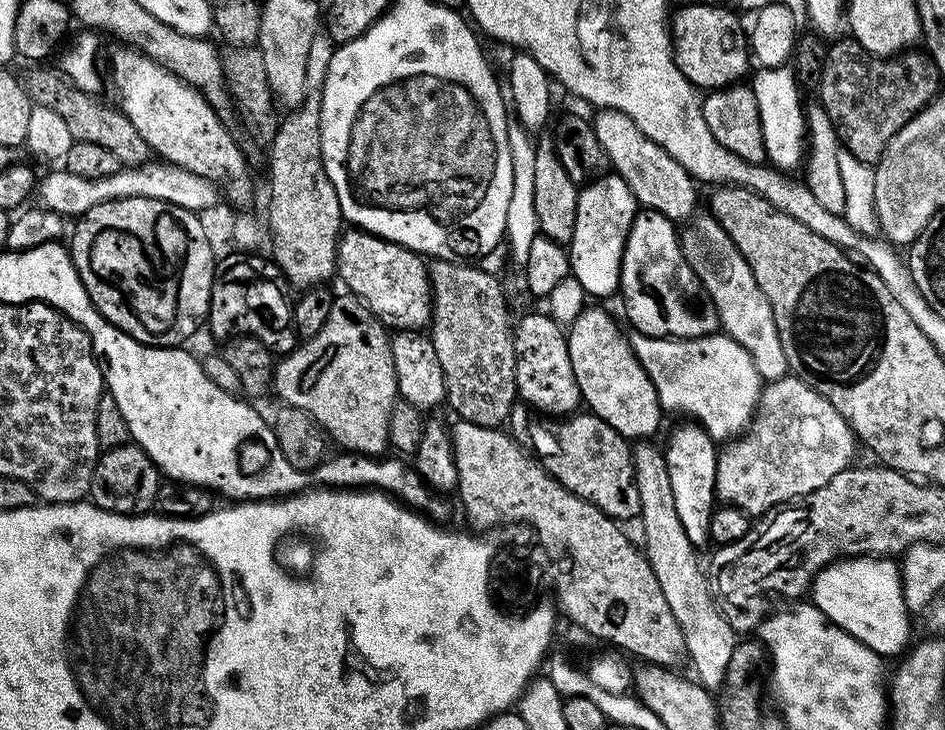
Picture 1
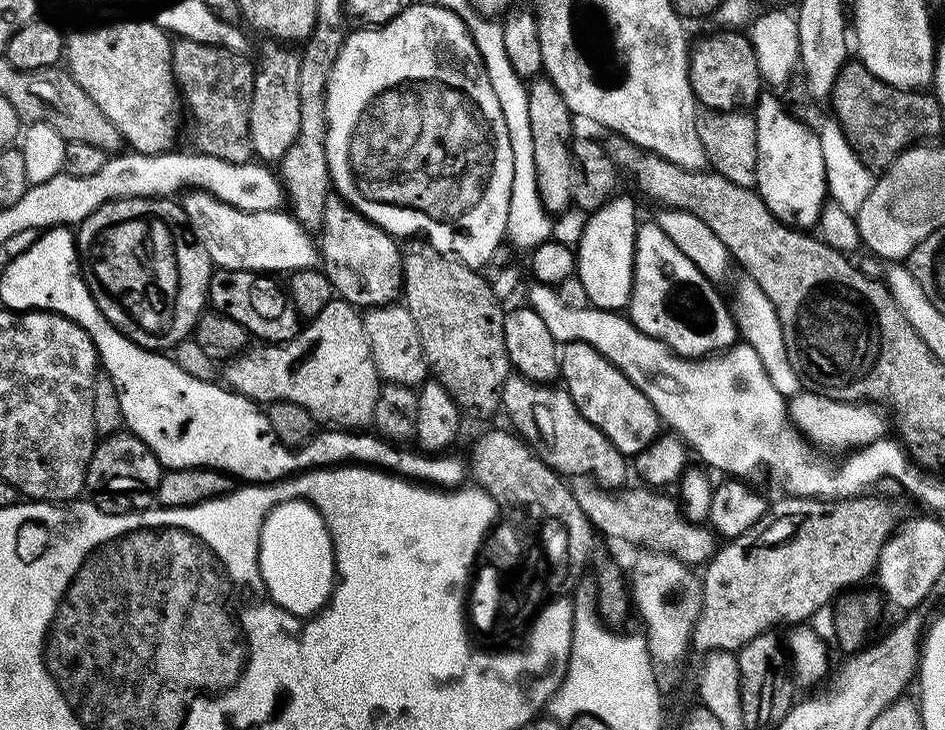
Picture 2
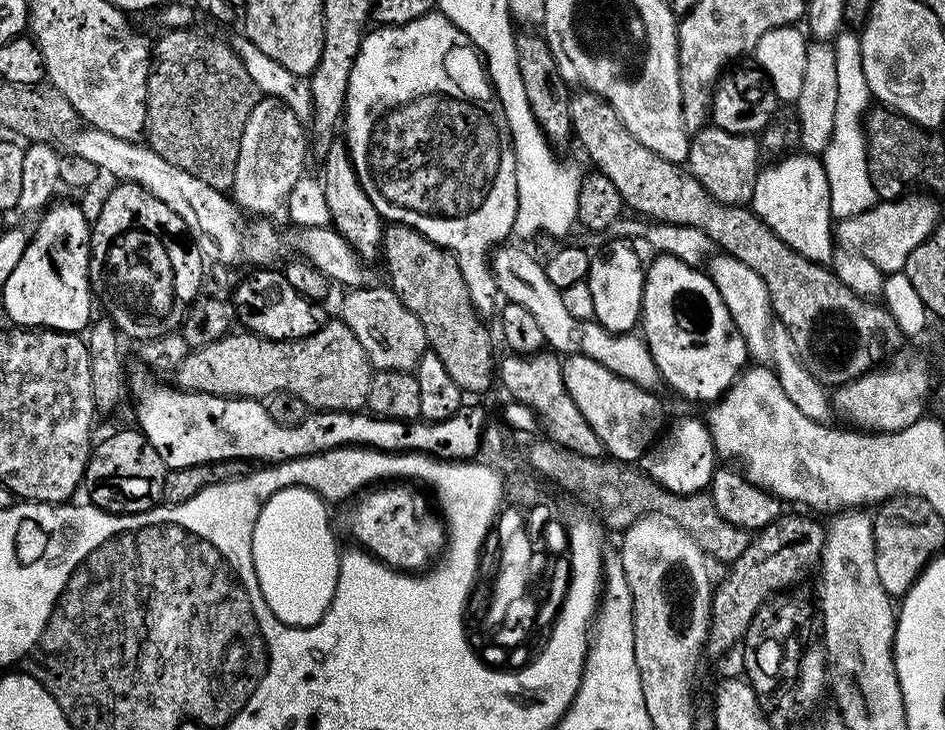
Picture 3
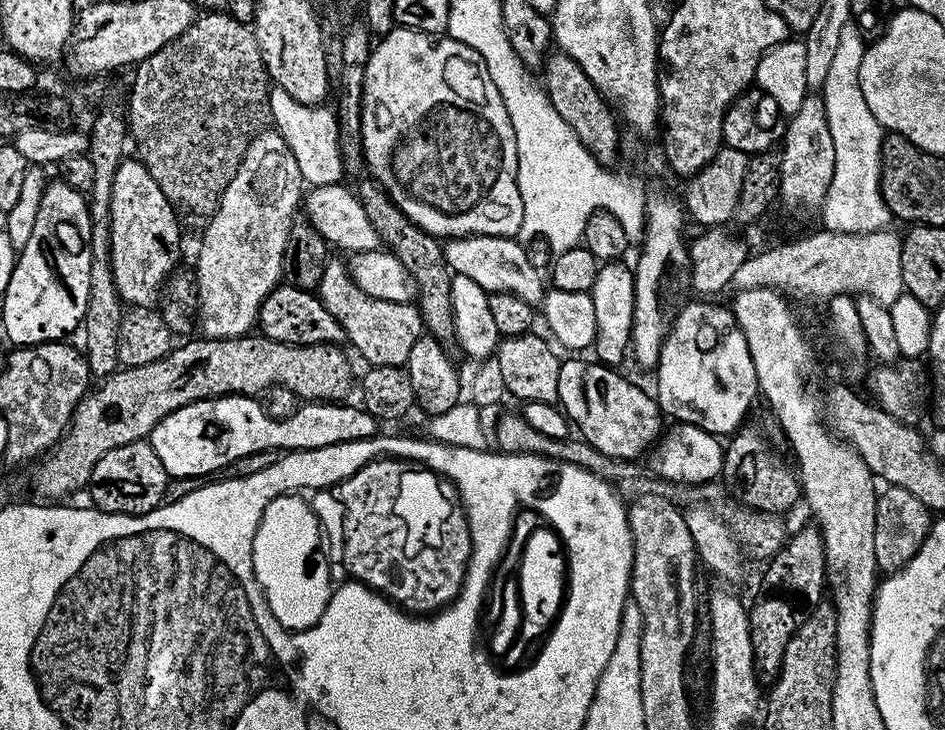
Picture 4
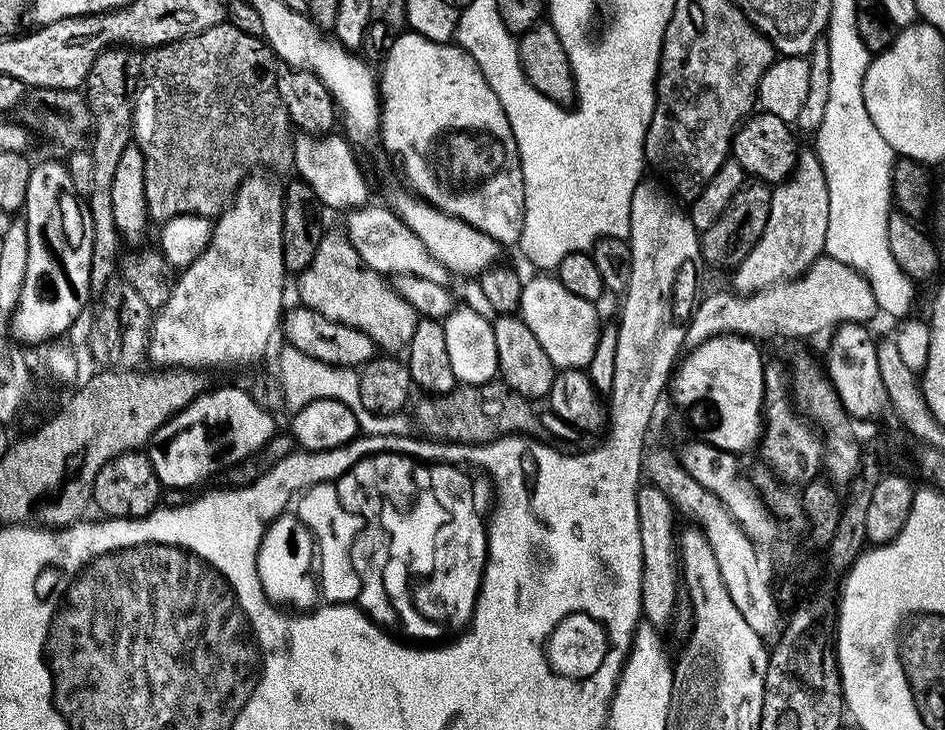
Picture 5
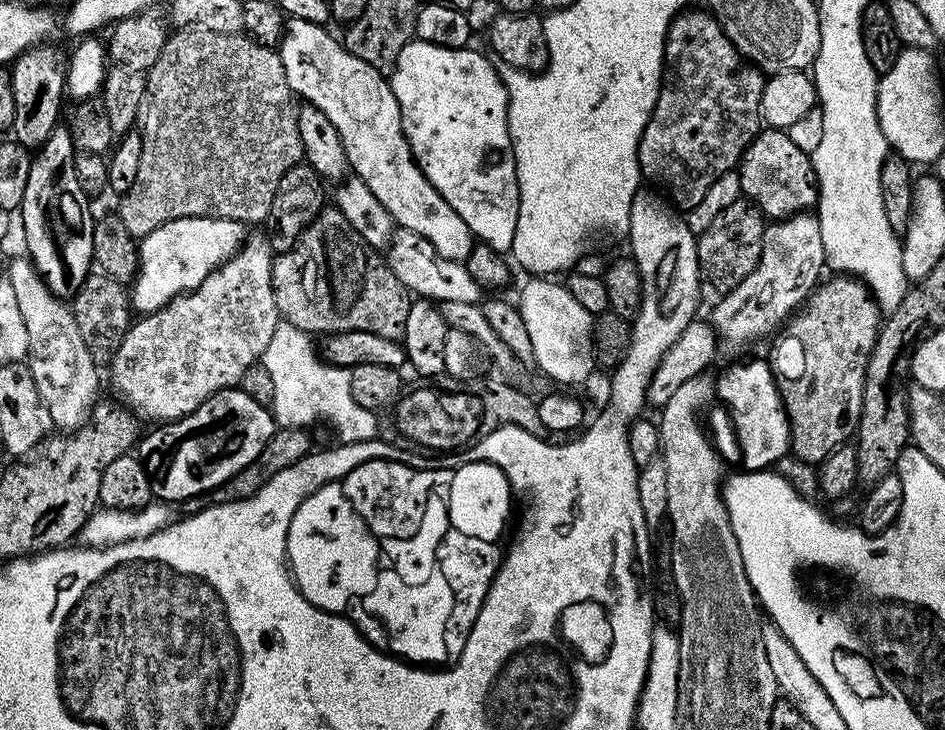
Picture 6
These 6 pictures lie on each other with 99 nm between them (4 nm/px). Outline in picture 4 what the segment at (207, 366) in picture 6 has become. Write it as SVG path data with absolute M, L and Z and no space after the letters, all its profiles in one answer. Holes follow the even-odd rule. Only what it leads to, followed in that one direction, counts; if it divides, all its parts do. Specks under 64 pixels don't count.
M265 130L258 133L250 142L230 186L226 186L219 206L207 221L208 229L200 240L194 279L198 301L198 328L204 331L201 333L205 337L229 340L235 336L249 335L257 327L262 302L281 283L286 238L297 215L296 207L299 204L301 207L305 188L306 183L298 170L298 162L278 131Z

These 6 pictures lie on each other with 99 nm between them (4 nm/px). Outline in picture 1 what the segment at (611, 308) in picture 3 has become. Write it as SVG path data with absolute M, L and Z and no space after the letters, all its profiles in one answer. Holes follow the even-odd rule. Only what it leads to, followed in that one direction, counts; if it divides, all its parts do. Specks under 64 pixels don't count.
M608 172L589 181L580 191L578 200L578 217L575 219L574 238L568 245L569 269L571 275L582 283L585 293L589 296L608 296L619 289L621 258L624 253L625 240L628 237L633 218L640 205L634 198L633 191L626 185L620 175Z

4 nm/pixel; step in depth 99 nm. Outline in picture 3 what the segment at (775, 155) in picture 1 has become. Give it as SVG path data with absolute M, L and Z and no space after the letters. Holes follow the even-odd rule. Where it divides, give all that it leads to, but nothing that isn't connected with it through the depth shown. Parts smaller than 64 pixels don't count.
M793 152L773 164L775 165L770 168L763 167L756 176L754 194L750 201L752 211L780 241L786 242L796 253L824 267L831 267L836 249L833 232L834 217L830 206L829 179L826 178L823 161L811 153Z

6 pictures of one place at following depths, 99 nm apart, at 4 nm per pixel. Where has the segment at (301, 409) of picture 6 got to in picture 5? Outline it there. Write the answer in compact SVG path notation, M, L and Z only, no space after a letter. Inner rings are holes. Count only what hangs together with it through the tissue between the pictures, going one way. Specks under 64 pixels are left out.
M281 347L280 369L278 375L284 387L284 402L289 409L305 408L315 400L337 400L342 406L350 406L354 418L358 422L360 432L369 436L407 436L413 431L414 420L404 412L395 412L393 416L374 414L374 410L366 410L362 398L358 398L359 371L355 368L337 368L334 364L323 364L297 348Z

